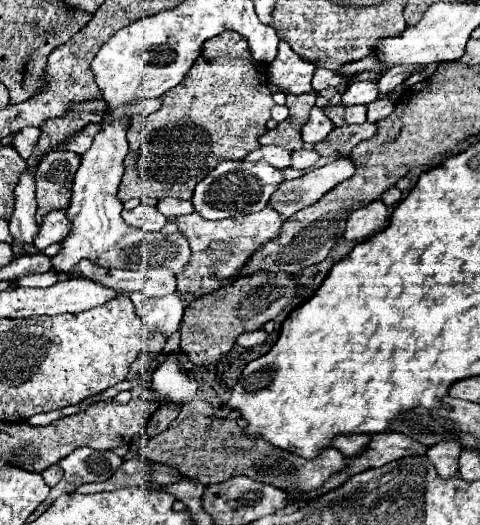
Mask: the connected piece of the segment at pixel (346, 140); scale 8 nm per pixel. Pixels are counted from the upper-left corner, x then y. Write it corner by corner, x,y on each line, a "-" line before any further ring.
370,122
340,126
340,128
334,128
326,136
326,140
316,144
314,148
320,156
326,156
326,158
346,158
358,142
372,138
376,134
376,130
378,130
378,126
370,124

